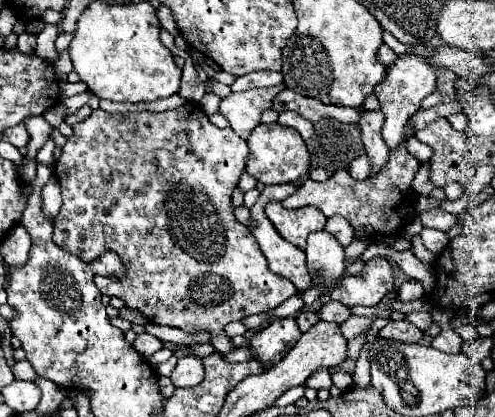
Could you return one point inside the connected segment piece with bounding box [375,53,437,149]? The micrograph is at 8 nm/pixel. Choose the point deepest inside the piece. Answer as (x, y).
(412, 77)

